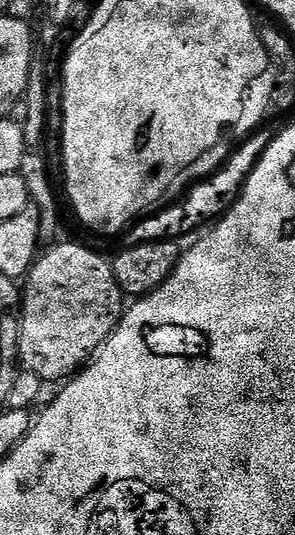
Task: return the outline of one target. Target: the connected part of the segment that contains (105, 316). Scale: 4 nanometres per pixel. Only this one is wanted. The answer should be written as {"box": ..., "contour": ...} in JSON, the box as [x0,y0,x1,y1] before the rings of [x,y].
{"box":[19,243,123,380],"contour":[[[61,243],[42,254],[29,271],[23,287],[23,306],[19,311],[19,363],[41,380],[68,380],[78,374],[101,350],[101,344],[121,322],[123,293],[115,281],[112,262],[81,243]]]}

